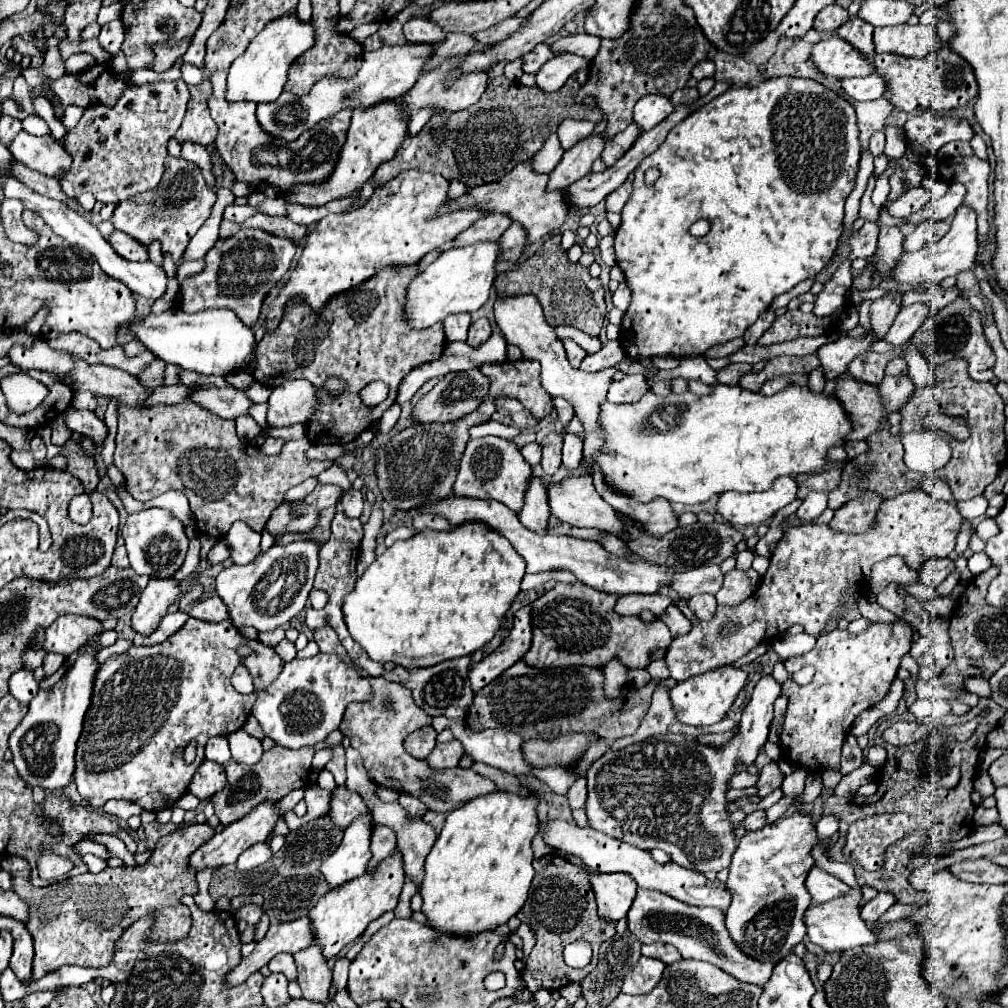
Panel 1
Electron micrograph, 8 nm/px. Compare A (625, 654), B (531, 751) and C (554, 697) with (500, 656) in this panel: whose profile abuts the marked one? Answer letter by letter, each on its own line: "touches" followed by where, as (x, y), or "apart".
A: touches (531, 627)
B: apart
C: touches (499, 674)

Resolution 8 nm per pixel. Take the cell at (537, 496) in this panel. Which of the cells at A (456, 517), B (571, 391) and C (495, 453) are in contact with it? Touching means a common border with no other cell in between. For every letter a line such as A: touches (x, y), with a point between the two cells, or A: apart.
A: touches (527, 527)
B: apart
C: touches (525, 492)

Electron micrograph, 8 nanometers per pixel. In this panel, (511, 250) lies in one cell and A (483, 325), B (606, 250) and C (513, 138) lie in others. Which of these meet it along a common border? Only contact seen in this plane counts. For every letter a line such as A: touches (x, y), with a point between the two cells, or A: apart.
A: apart
B: apart
C: apart

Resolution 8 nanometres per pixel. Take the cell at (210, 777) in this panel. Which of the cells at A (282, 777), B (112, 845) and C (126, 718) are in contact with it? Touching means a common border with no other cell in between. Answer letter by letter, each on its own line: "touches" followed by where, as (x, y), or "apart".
A: touches (225, 782)
B: apart
C: touches (193, 775)

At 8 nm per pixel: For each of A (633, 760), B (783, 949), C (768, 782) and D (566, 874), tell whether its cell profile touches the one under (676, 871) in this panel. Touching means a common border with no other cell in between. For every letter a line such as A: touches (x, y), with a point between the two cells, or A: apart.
A: touches (618, 839)
B: touches (730, 895)
C: apart
D: touches (561, 853)

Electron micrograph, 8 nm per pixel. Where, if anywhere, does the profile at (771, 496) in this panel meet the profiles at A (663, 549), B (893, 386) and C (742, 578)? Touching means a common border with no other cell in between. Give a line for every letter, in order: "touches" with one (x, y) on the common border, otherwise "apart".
A: touches (730, 523)
B: apart
C: apart

